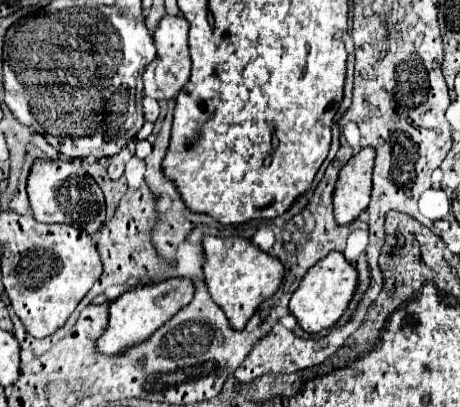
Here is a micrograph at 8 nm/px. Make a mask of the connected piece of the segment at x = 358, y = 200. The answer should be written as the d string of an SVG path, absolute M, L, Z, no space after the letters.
M362 148L340 170L334 190L334 218L338 224L348 224L368 208L372 194L372 168L376 150Z

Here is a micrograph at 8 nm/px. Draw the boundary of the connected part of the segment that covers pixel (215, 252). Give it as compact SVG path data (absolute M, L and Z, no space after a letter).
M206 236L204 252L206 252L204 276L208 292L212 300L224 310L232 330L242 330L246 322L254 316L254 312L260 308L260 304L272 298L280 288L284 280L284 266L280 260L258 250L250 240L234 236L232 238Z

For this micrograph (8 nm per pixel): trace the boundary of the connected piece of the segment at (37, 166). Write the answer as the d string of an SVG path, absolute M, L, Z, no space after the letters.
M36 160L28 176L28 198L34 218L42 224L70 224L88 236L94 236L104 224L104 194L80 164L62 160Z

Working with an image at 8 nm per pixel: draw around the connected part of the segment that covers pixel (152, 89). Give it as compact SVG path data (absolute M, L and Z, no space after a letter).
M164 16L154 30L156 58L144 72L144 94L154 100L176 98L180 88L190 80L190 54L188 54L188 22L184 16Z

